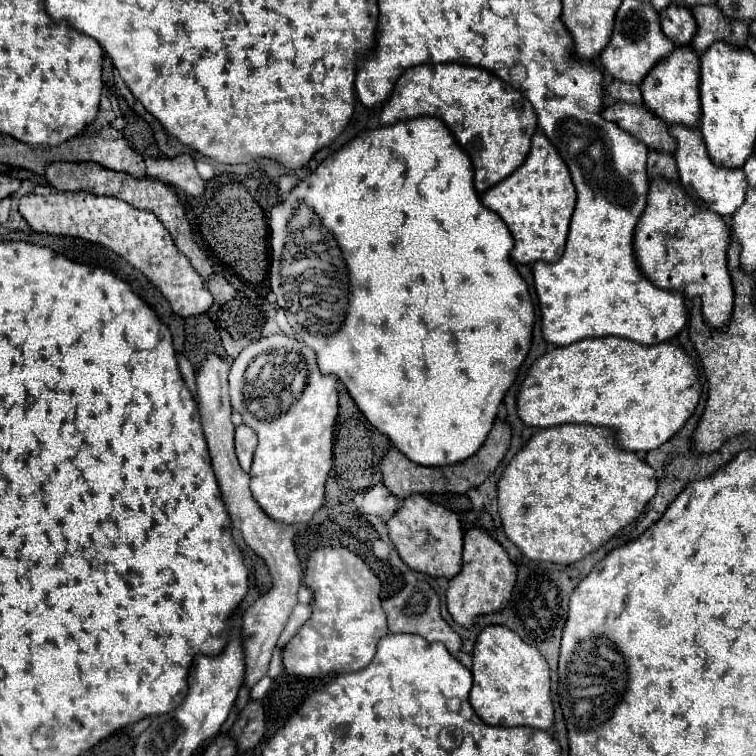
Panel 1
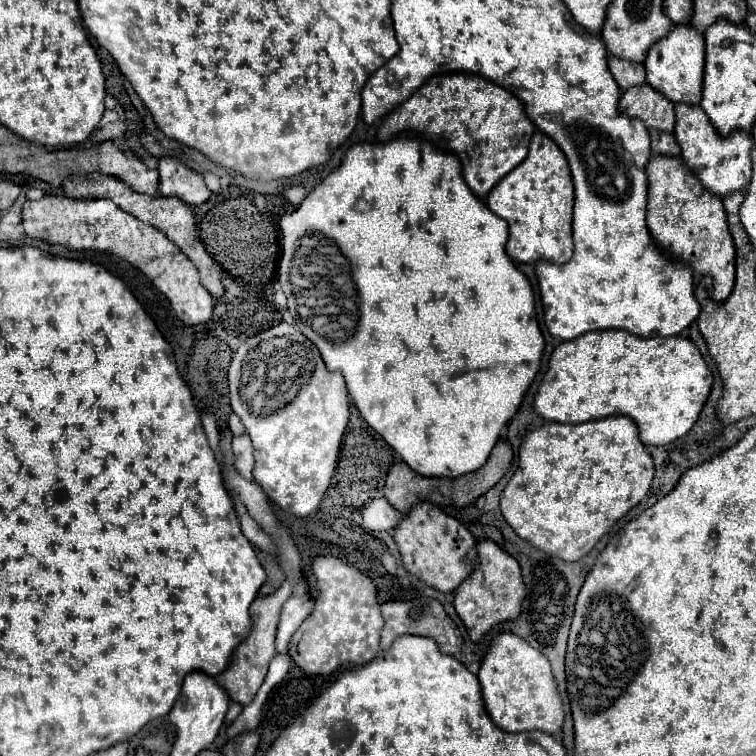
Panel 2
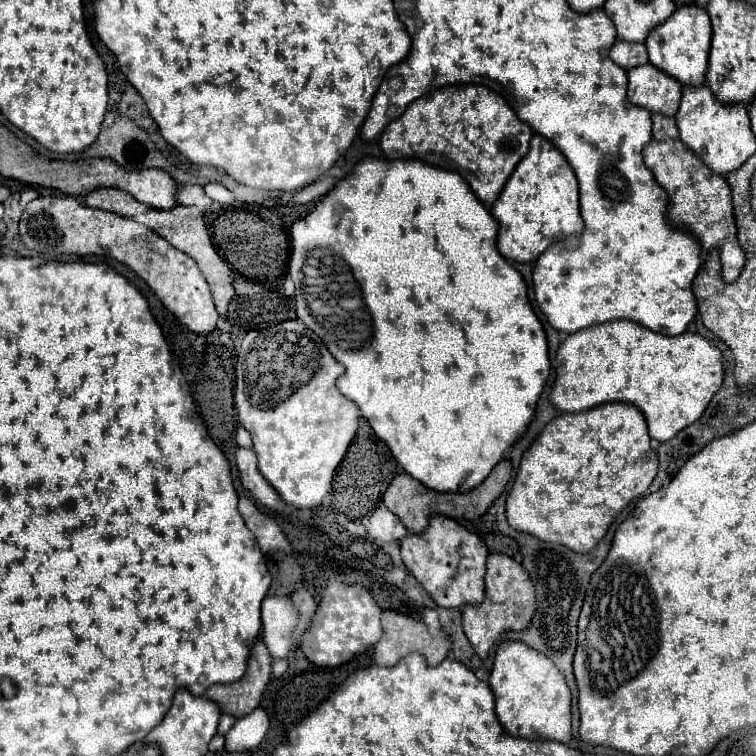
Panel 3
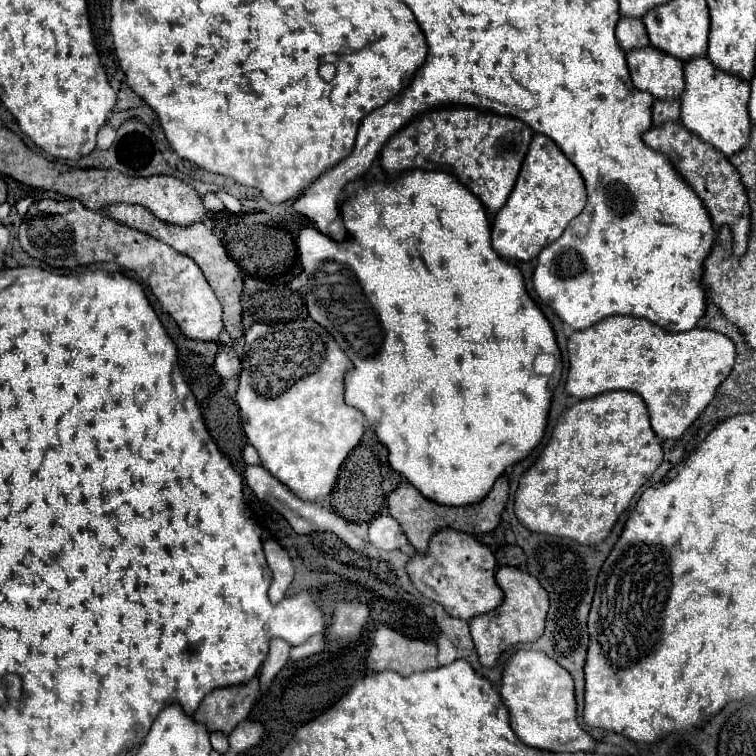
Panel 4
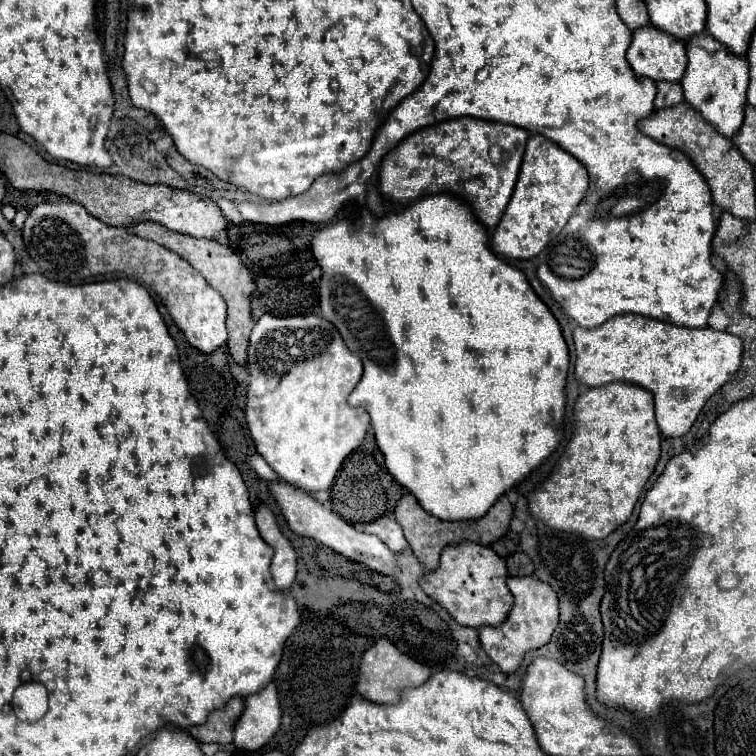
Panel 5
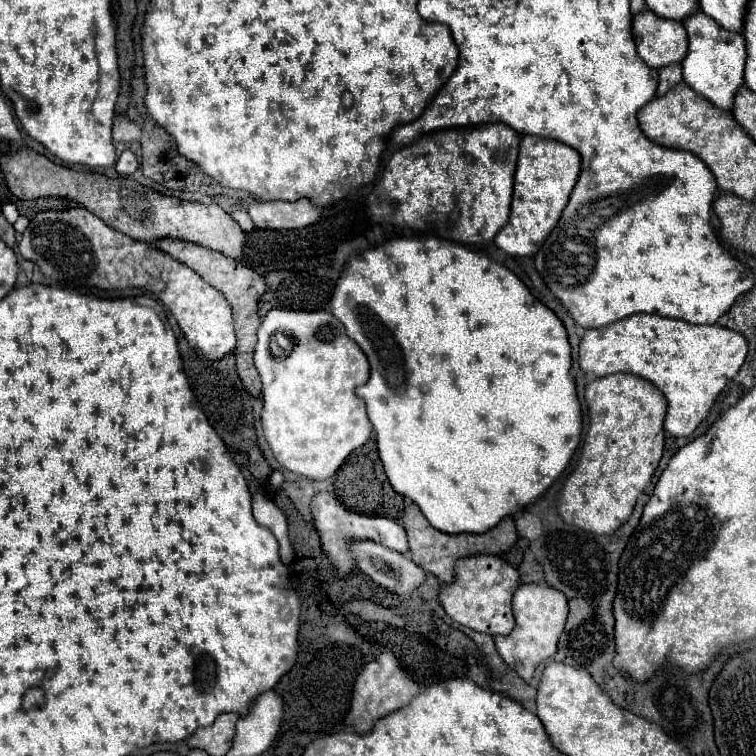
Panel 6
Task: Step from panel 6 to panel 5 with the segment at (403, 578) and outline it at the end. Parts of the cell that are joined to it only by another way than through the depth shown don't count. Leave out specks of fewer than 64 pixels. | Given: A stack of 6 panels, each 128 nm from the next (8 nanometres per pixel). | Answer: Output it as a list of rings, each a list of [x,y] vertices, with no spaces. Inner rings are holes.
[[[272,482],[270,484],[270,490],[282,510],[282,514],[286,516],[288,520],[288,526],[300,534],[300,536],[308,536],[308,538],[314,538],[316,542],[332,548],[334,552],[346,556],[348,560],[354,560],[354,562],[360,562],[364,564],[366,568],[382,574],[382,576],[394,576],[396,568],[398,568],[398,558],[396,558],[396,552],[388,550],[386,544],[378,538],[378,536],[372,536],[372,534],[366,534],[358,528],[354,528],[352,524],[348,524],[346,520],[342,520],[336,512],[332,512],[330,508],[324,508],[320,502],[316,502],[308,492],[296,488],[296,486],[290,486],[286,482]]]

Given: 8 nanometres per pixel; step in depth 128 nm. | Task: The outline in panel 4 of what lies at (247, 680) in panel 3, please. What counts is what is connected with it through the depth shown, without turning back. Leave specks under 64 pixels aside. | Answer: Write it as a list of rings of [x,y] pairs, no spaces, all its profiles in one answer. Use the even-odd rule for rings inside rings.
[[[254,678],[248,684],[212,690],[194,712],[194,720],[206,724],[210,732],[230,734],[250,714],[250,708],[260,696],[260,682]]]

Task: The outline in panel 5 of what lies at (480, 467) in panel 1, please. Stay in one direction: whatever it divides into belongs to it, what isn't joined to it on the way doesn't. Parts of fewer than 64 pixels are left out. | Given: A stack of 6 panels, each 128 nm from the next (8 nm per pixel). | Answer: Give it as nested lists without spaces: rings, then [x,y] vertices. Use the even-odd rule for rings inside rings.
[[[404,494],[400,498],[400,502],[394,508],[394,516],[398,520],[398,524],[404,530],[404,536],[414,552],[414,556],[418,558],[418,562],[426,568],[426,570],[436,570],[440,564],[440,552],[446,546],[452,544],[460,544],[460,542],[476,542],[476,544],[494,544],[496,540],[500,540],[508,528],[510,528],[510,518],[512,518],[512,504],[508,502],[506,496],[502,496],[492,508],[490,512],[480,518],[480,520],[468,520],[468,522],[442,522],[434,516],[430,516],[412,494]]]

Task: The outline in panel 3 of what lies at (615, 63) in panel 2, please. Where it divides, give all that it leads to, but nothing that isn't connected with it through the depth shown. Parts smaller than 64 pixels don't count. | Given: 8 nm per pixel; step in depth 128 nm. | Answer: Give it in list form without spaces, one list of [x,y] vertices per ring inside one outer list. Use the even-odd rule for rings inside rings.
[[[616,40],[614,46],[610,48],[610,56],[624,70],[630,70],[630,68],[634,68],[638,64],[648,62],[648,52],[646,52],[646,44],[644,42]]]

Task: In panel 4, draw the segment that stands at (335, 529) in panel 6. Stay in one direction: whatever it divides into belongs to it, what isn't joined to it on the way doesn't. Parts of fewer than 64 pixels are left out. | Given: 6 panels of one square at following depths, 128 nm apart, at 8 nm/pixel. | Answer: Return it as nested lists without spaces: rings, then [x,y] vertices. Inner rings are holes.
[[[386,512],[372,520],[368,528],[368,538],[376,548],[382,548],[382,550],[398,550],[408,544],[400,524]]]

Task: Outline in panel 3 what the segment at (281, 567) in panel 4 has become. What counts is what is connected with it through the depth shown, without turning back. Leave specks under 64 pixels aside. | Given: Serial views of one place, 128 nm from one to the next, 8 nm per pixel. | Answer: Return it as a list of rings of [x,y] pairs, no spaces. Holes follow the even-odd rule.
[[[270,594],[262,602],[262,640],[272,660],[284,660],[292,652],[292,630],[298,624],[298,612],[290,598]]]

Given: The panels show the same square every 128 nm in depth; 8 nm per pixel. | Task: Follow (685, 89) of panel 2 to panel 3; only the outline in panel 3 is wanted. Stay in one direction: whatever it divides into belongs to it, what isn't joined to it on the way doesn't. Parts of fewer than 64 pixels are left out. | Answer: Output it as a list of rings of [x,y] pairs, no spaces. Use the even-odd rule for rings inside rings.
[[[682,4],[668,20],[664,20],[664,24],[660,24],[660,28],[654,28],[648,34],[646,48],[650,54],[650,64],[674,76],[684,86],[686,84],[700,86],[706,76],[710,36],[712,36],[712,28],[710,28],[708,12],[704,8],[696,8],[696,4]]]

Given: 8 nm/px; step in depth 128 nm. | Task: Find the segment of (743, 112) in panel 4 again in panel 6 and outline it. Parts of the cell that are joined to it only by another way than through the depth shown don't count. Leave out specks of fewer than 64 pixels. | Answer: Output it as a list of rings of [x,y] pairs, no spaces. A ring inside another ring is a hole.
[[[696,12],[692,20],[684,20],[684,26],[688,32],[688,54],[682,62],[684,82],[694,92],[700,92],[714,106],[732,110],[734,94],[744,84],[744,36],[736,36],[736,32],[724,32],[724,28],[720,28],[720,24],[712,24],[712,20],[704,16],[704,12]]]

